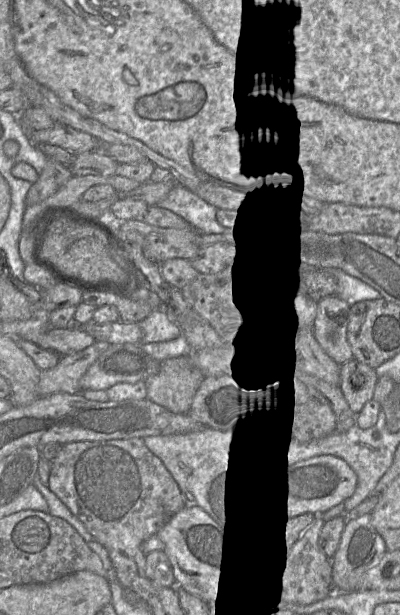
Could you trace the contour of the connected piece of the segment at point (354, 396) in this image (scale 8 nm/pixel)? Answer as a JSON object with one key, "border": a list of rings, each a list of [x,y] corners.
{"border":[[[351,359],[340,365],[338,390],[354,414],[360,413],[364,405],[373,399],[379,377],[372,367]]]}

